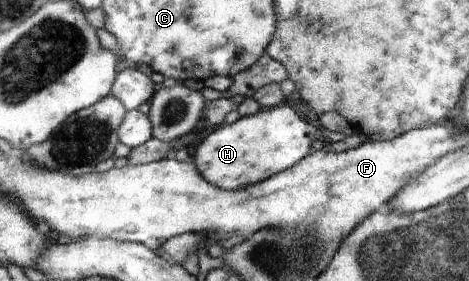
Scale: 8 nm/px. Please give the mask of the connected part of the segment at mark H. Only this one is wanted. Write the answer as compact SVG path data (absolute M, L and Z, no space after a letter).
M281 105L269 109L261 109L255 115L243 116L232 124L223 123L198 145L191 161L198 172L217 187L224 190L238 190L257 182L269 179L275 174L292 168L303 157L311 153L311 143L316 139L317 128L303 120L290 106Z

